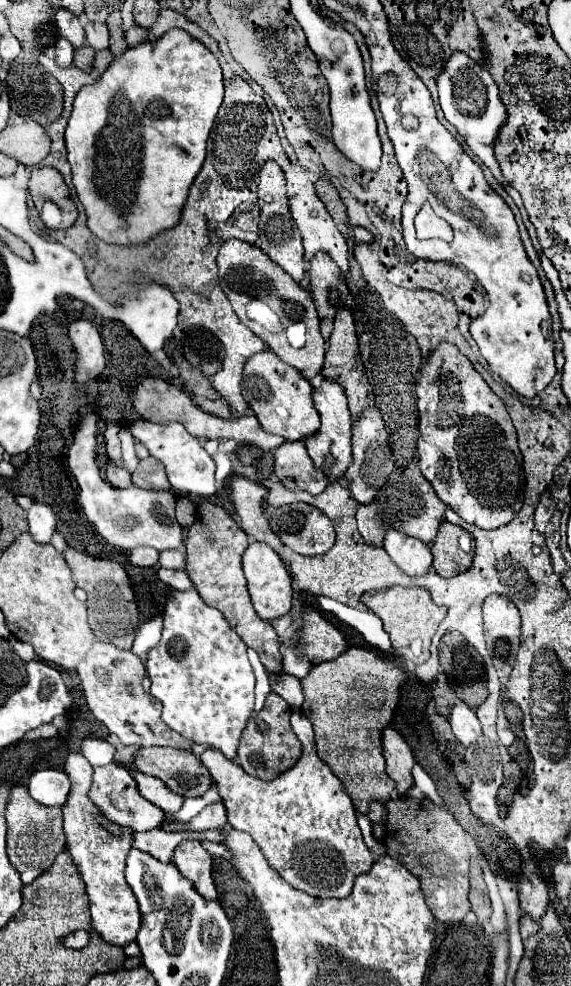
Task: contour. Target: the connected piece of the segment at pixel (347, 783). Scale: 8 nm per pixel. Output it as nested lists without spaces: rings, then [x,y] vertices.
[[[351,647],[345,653],[341,653],[333,661],[317,663],[311,673],[301,681],[305,701],[303,701],[303,713],[311,719],[315,729],[315,743],[317,753],[325,759],[325,763],[331,765],[331,771],[341,777],[345,791],[349,793],[353,805],[361,813],[369,813],[369,803],[381,801],[387,803],[391,791],[395,789],[393,779],[385,773],[385,759],[383,759],[383,745],[381,745],[381,733],[385,727],[389,727],[395,705],[399,699],[399,685],[405,679],[405,669],[391,657],[381,655],[377,649],[365,649],[365,647]]]

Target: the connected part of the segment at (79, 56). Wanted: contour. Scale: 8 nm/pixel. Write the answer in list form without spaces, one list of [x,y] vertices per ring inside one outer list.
[[[85,45],[85,47],[81,47],[81,49],[75,51],[73,65],[81,67],[83,71],[91,71],[93,69],[93,57],[95,57],[95,51],[89,45]]]

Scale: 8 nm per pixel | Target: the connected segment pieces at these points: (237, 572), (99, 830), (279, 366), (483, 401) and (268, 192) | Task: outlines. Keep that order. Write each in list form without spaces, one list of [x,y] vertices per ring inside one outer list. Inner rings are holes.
[[[203,499],[199,503],[195,523],[189,527],[187,533],[187,543],[185,543],[187,573],[197,593],[203,597],[203,601],[219,609],[225,615],[225,619],[231,623],[231,627],[237,631],[237,635],[243,639],[243,643],[259,653],[265,669],[269,673],[281,673],[279,637],[269,621],[263,621],[259,615],[255,615],[251,597],[247,593],[247,581],[241,567],[241,557],[247,545],[249,545],[249,535],[233,521],[233,517],[221,505]]]
[[[71,753],[67,757],[65,773],[71,779],[71,793],[67,805],[62,807],[67,849],[73,855],[73,861],[87,885],[93,931],[97,931],[107,943],[125,947],[127,943],[135,941],[141,927],[137,899],[125,883],[125,855],[131,849],[133,831],[125,831],[125,827],[109,823],[109,819],[105,819],[101,811],[91,805],[91,799],[87,797],[87,791],[91,787],[91,771],[93,767],[81,753]]]
[[[261,351],[247,359],[243,369],[241,391],[249,407],[255,411],[259,423],[265,431],[285,437],[287,441],[299,441],[307,435],[313,435],[319,427],[319,415],[313,405],[313,387],[311,383],[291,365],[283,363],[275,353]]]
[[[441,341],[437,349],[433,349],[427,355],[427,361],[421,367],[421,377],[415,385],[415,395],[419,411],[419,433],[421,433],[421,437],[417,439],[419,467],[425,479],[433,483],[437,497],[445,505],[449,505],[457,515],[461,515],[467,523],[477,523],[477,527],[481,529],[497,529],[509,523],[523,505],[525,475],[521,465],[523,455],[517,447],[515,427],[503,401],[489,389],[485,379],[473,369],[471,361],[465,355],[461,355],[453,343],[447,341]],[[433,393],[437,395],[437,407],[423,405],[423,399]]]
[[[267,161],[261,167],[261,181],[259,181],[259,239],[257,247],[265,251],[277,265],[281,265],[297,283],[301,283],[305,273],[305,261],[303,261],[303,245],[301,245],[301,233],[289,213],[287,207],[287,193],[285,193],[285,175],[283,169],[275,161]]]

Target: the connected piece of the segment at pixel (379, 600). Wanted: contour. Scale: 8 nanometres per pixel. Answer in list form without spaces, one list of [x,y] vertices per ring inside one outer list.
[[[389,587],[381,593],[365,593],[361,595],[361,603],[371,609],[375,615],[381,617],[385,631],[391,637],[391,645],[397,651],[397,655],[407,661],[409,665],[421,665],[429,659],[429,645],[431,637],[435,635],[439,623],[447,615],[447,607],[439,607],[433,603],[431,593],[423,587]]]

